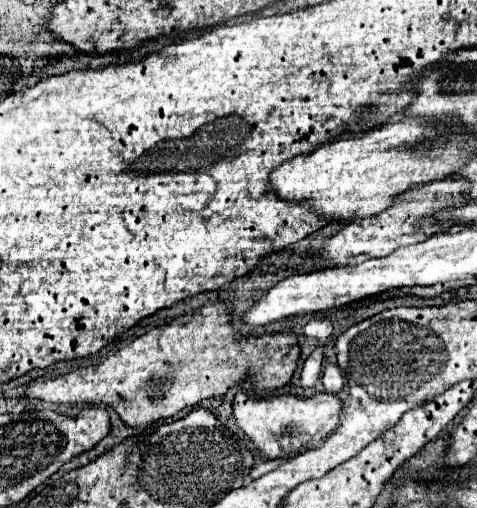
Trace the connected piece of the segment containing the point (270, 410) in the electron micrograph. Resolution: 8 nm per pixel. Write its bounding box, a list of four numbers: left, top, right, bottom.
[233,391,341,459]

